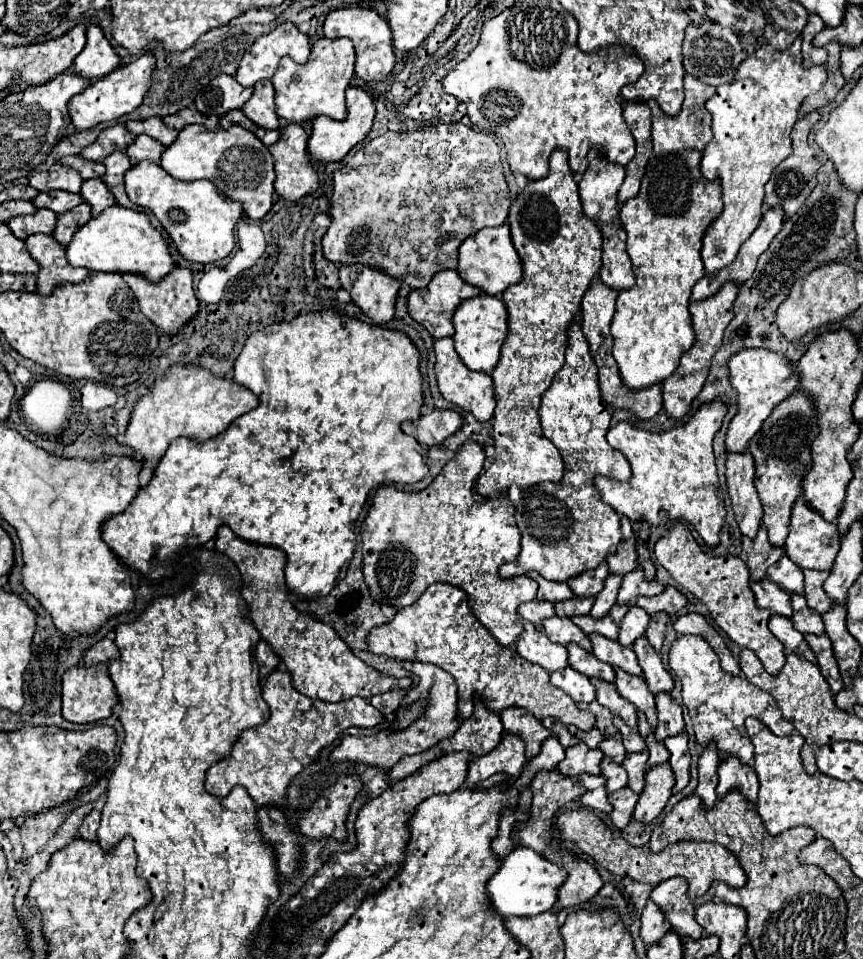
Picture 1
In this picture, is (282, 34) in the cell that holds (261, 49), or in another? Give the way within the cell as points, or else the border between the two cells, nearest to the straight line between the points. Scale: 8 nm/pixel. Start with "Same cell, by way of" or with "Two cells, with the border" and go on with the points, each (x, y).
Same cell, by way of (261, 46)

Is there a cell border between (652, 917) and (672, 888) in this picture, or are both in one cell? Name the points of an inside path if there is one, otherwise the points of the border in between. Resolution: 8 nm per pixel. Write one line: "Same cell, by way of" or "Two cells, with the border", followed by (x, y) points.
Two cells, with the border (650, 898), (659, 907), (661, 907), (663, 911), (665, 911), (667, 921), (669, 921), (669, 923), (671, 923), (672, 925), (672, 930)

